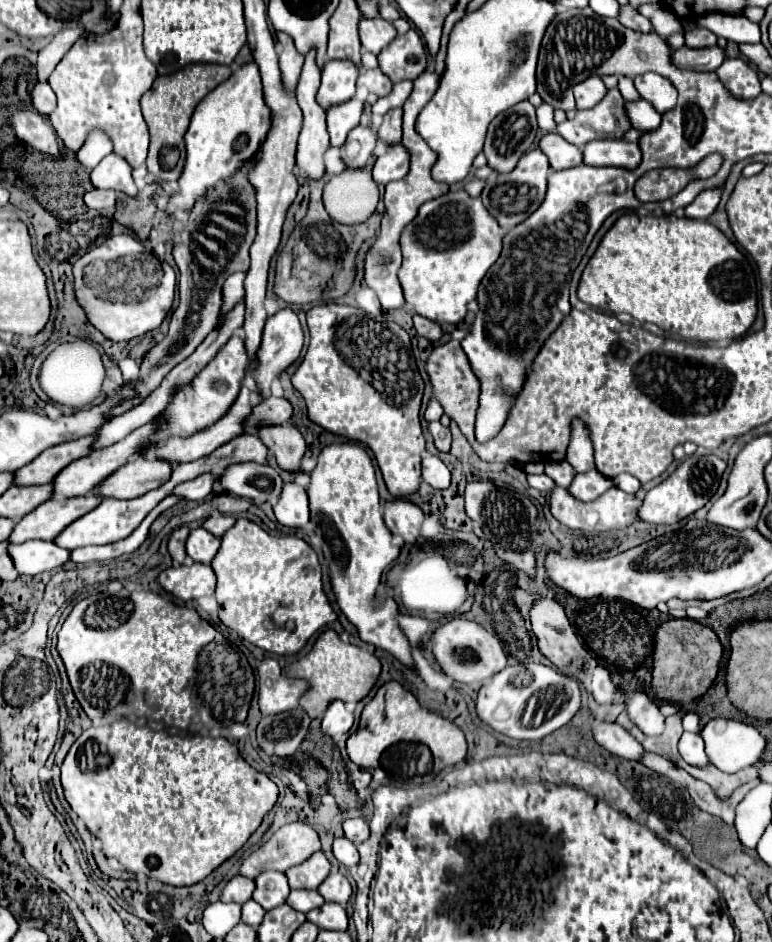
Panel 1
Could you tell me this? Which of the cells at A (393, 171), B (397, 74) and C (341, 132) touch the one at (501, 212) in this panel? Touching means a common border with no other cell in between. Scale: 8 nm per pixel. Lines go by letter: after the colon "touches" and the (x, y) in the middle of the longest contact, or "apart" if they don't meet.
A: apart
B: apart
C: apart

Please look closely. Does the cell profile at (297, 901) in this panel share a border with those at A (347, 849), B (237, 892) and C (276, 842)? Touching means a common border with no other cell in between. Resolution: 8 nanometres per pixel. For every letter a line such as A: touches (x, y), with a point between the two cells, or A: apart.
A: apart
B: apart
C: apart

